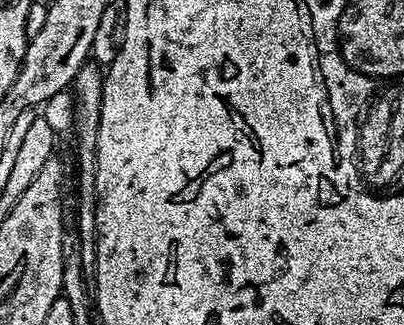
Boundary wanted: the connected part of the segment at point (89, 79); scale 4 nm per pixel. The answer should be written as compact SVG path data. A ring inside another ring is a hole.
M88 60L77 72L73 83L75 100L75 156L79 160L79 215L75 218L74 229L80 242L81 274L84 276L84 290L87 295L94 295L97 288L95 269L97 268L97 196L95 195L95 177L97 176L97 136L101 128L101 100L103 99L104 71L94 61Z

